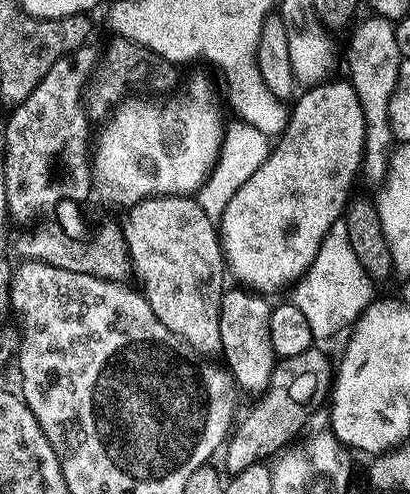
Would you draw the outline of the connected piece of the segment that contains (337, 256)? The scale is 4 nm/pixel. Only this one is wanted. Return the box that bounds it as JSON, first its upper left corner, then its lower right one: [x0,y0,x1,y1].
[293,222,371,341]

